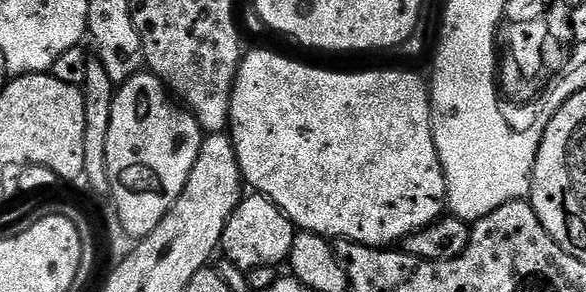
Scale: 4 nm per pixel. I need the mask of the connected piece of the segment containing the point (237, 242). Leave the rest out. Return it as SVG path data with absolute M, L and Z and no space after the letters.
M249 193L231 213L223 229L220 254L227 261L239 265L246 273L256 267L277 267L284 264L291 253L291 241L295 241L297 231L293 223L270 199Z

